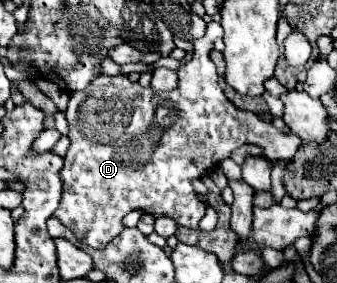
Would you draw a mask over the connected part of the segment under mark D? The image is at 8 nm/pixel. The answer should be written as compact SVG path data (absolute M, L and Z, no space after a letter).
M211 21L207 25L207 33L203 39L195 39L193 59L181 65L179 69L179 85L169 93L155 93L151 87L141 87L139 83L129 81L125 75L99 75L95 77L87 89L73 91L69 99L69 107L65 111L69 123L69 139L71 145L67 155L63 157L63 195L55 217L65 223L67 229L75 233L79 241L93 249L103 249L115 235L123 231L121 219L133 211L143 209L147 213L155 213L155 217L171 217L175 223L195 229L205 215L205 205L197 199L197 193L191 185L193 177L201 177L211 167L217 167L219 161L227 159L231 151L245 143L259 145L269 159L291 159L299 149L301 141L289 133L281 133L271 123L261 121L257 115L249 111L241 111L223 95L219 87L219 75L215 63L209 59L213 49L213 41L223 35L219 23Z

